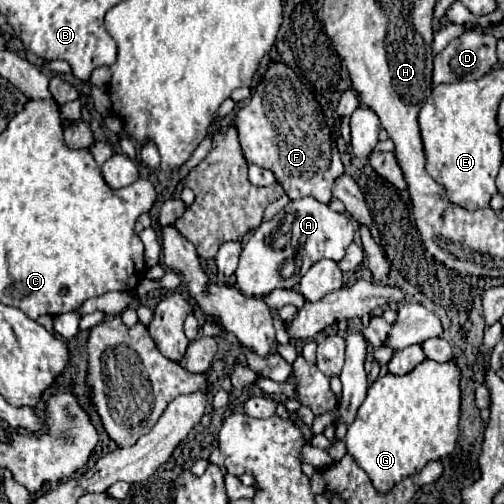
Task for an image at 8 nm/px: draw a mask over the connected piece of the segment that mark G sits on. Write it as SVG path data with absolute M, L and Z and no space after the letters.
M425 359L411 373L403 377L387 373L369 387L367 397L361 403L355 421L347 429L345 447L347 455L353 455L355 463L369 475L373 487L379 493L389 493L405 477L419 473L429 461L439 461L455 449L459 435L459 403L461 403L459 377L461 373L455 361L435 363L431 359Z

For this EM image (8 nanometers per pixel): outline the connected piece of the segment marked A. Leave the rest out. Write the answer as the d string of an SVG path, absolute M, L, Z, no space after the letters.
M313 197L295 199L273 219L263 221L243 245L239 267L235 271L237 285L249 297L263 297L273 289L293 289L313 263L321 259L341 261L353 237L355 229L349 217L331 211L325 203L319 203Z

